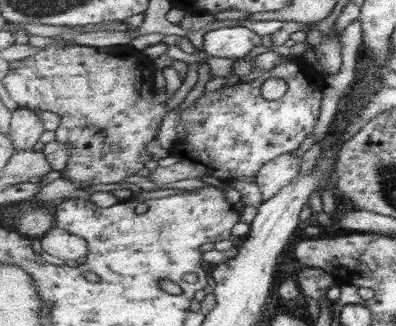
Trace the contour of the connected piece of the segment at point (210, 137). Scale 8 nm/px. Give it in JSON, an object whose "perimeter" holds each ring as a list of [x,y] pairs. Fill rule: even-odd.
{"perimeter":[[[283,58],[268,71],[249,78],[228,81],[220,89],[204,92],[181,115],[185,129],[184,143],[175,142],[168,150],[178,158],[173,165],[157,166],[149,180],[156,184],[169,184],[185,178],[213,176],[229,182],[239,176],[256,176],[264,163],[282,154],[297,150],[321,112],[325,81],[308,63],[297,58]],[[269,78],[282,78],[288,89],[278,100],[265,100],[261,94],[263,82]]]}

